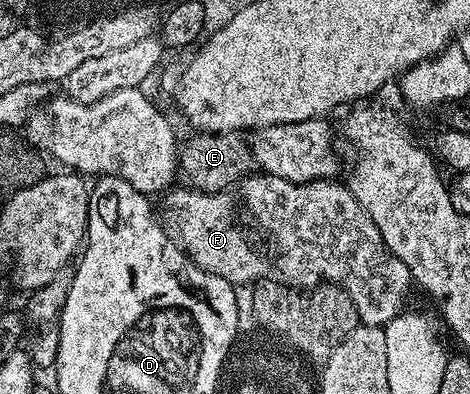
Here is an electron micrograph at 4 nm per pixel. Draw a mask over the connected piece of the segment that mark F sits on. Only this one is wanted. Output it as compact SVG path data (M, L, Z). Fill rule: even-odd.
M263 171L253 172L247 177L241 177L239 182L232 186L231 189L220 189L216 193L210 193L202 189L194 189L191 187L183 187L184 189L176 189L172 187L163 194L164 197L164 213L162 209L162 221L165 226L174 234L177 241L180 242L180 248L188 254L188 257L198 267L202 267L206 271L214 271L216 275L222 279L226 279L234 287L240 285L251 286L253 283L259 283L265 279L280 279L283 284L288 287L299 287L304 291L315 290L321 283L331 283L339 285L345 289L353 302L356 304L356 311L360 316L361 322L365 325L386 326L390 323L390 319L394 319L405 308L404 296L408 293L408 288L413 288L412 273L406 267L406 263L402 263L402 259L398 259L392 254L386 246L382 235L378 231L378 227L374 223L374 219L370 219L370 215L358 203L358 199L354 199L354 195L349 191L347 184L341 183L339 180L329 179L326 181L311 181L310 183L290 183L281 177L270 177ZM292 265L292 273L288 273L283 277L283 273Z

